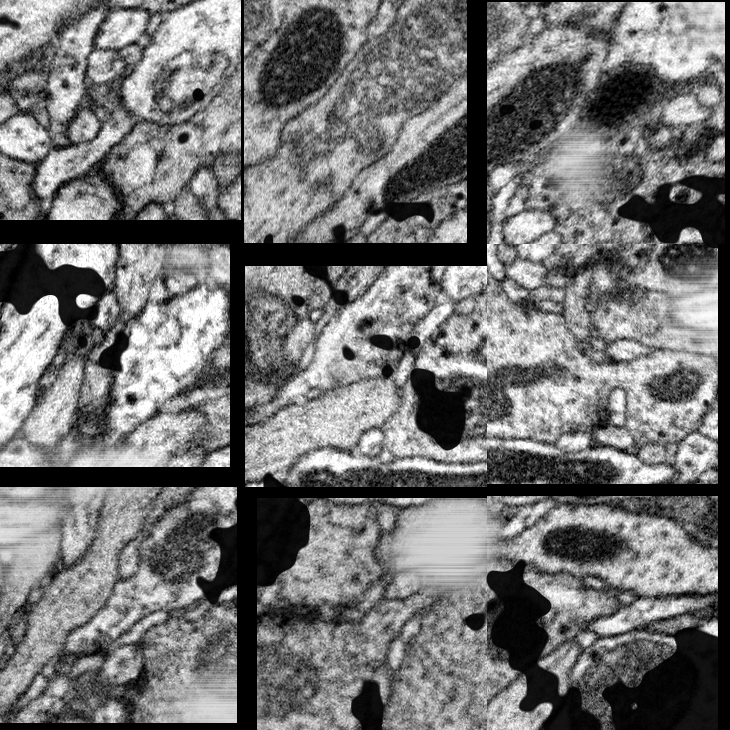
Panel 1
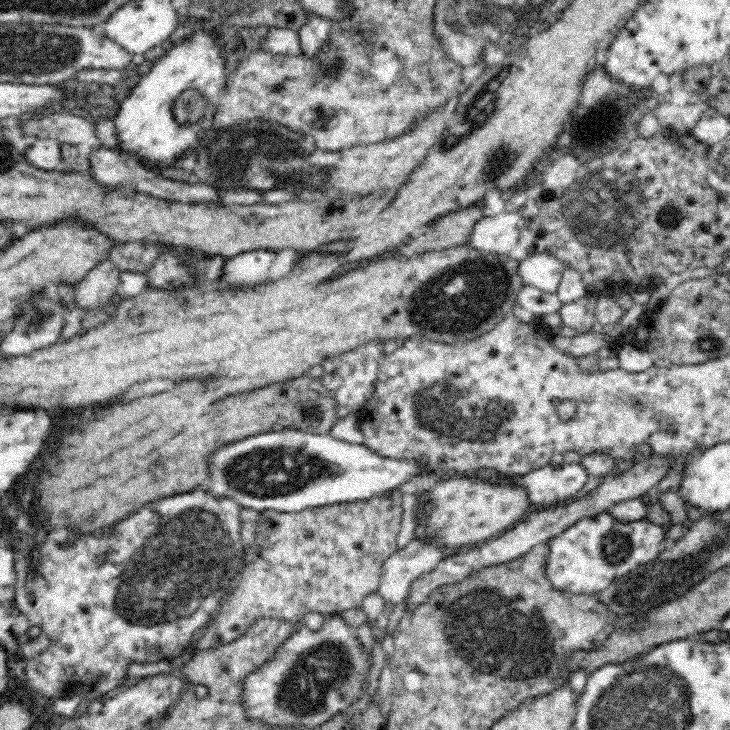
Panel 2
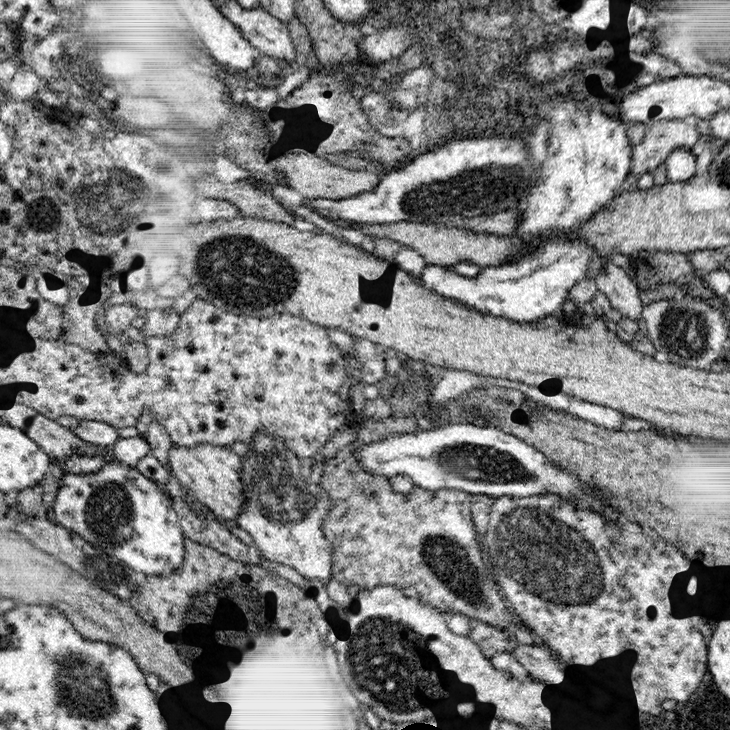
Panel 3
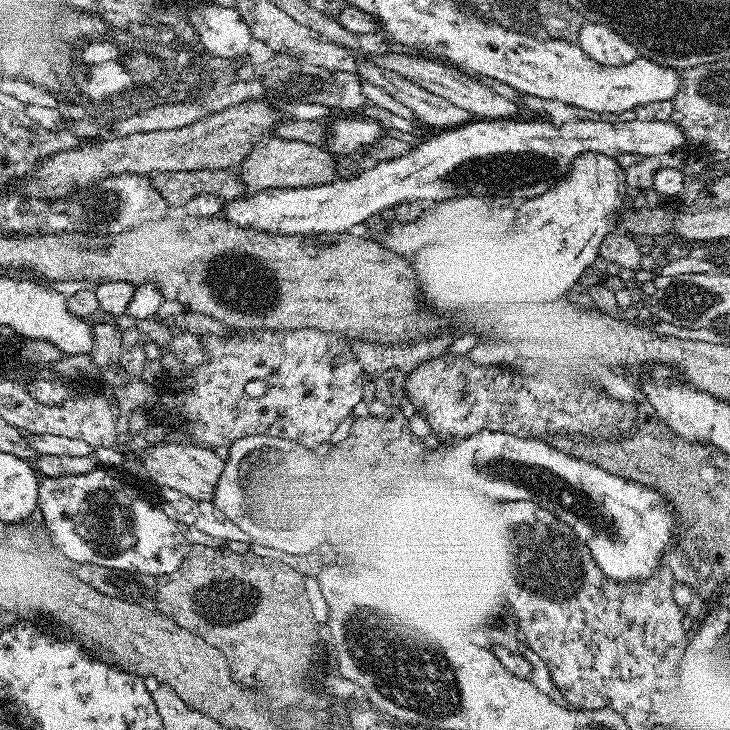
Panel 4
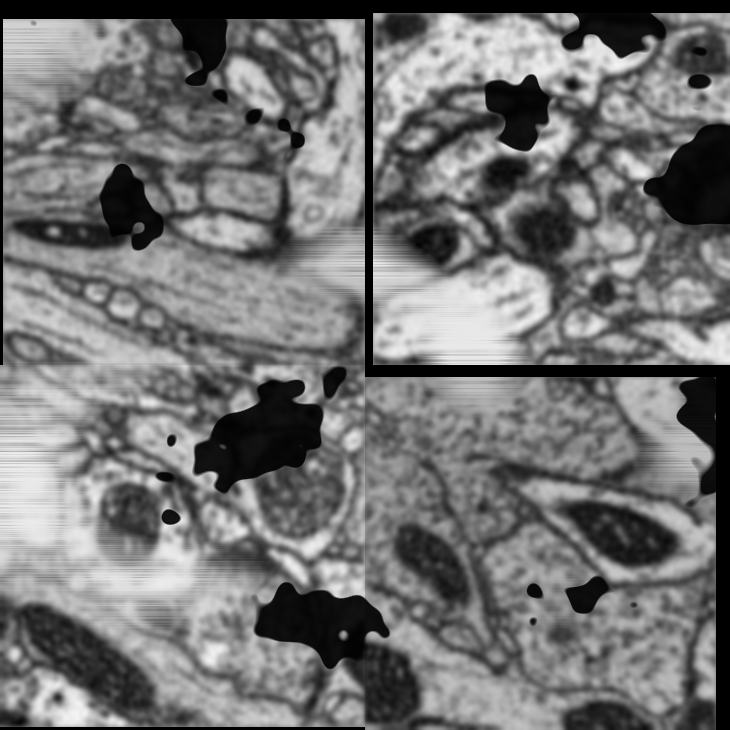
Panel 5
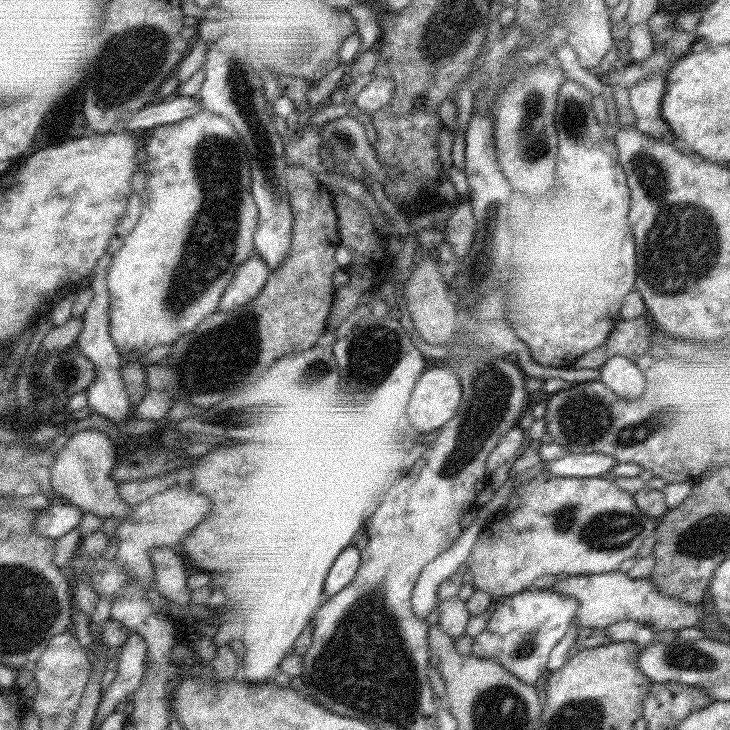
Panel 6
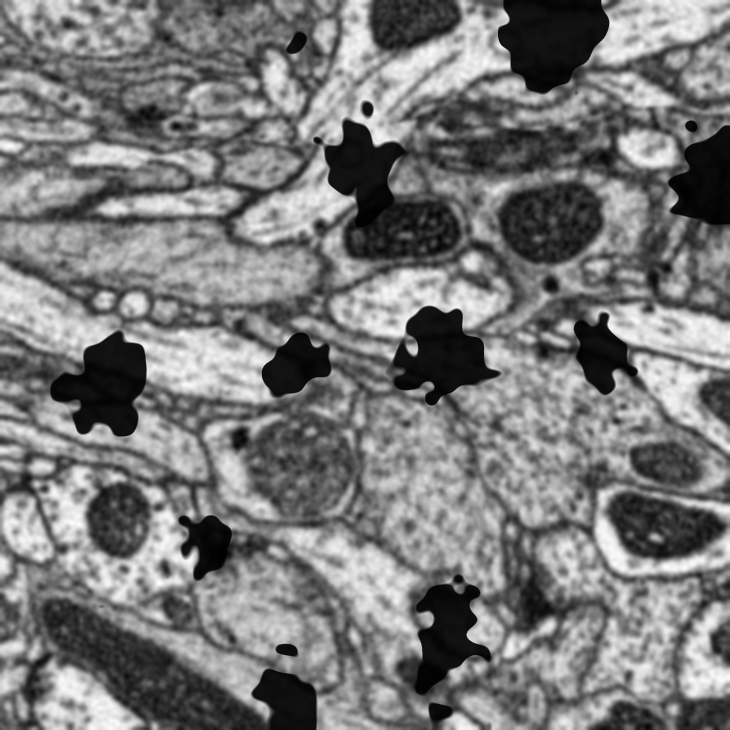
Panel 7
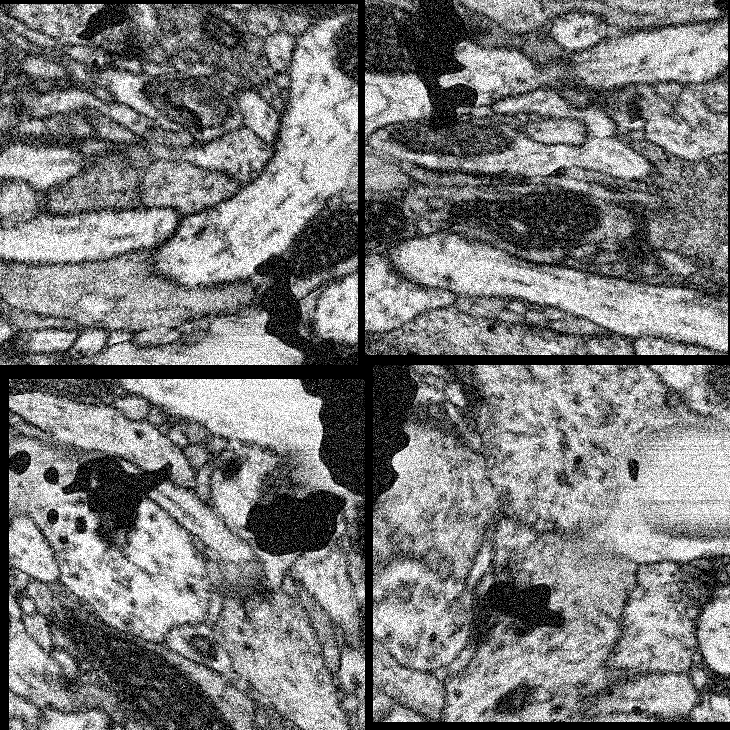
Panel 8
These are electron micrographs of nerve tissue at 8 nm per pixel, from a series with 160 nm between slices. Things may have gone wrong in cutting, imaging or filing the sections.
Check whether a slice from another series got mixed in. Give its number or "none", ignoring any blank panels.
6

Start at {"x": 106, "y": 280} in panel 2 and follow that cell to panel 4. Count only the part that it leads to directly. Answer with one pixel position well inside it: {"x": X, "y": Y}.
{"x": 621, "y": 250}

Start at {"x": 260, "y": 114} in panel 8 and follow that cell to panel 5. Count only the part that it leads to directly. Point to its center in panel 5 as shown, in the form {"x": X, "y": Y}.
{"x": 246, "y": 77}

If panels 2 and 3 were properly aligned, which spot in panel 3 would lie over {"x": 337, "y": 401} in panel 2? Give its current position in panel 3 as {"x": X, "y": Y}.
{"x": 378, "y": 384}

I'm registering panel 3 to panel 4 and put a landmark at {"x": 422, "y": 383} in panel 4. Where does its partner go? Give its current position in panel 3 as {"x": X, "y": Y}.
{"x": 423, "y": 387}

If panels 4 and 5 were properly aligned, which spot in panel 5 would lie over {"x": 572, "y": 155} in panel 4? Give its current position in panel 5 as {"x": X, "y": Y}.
{"x": 543, "y": 149}

